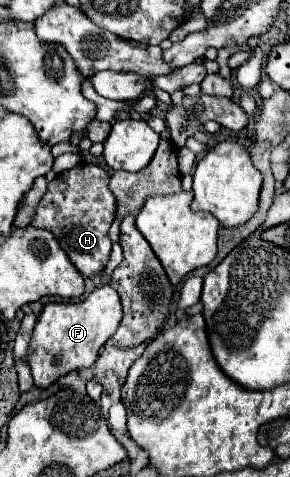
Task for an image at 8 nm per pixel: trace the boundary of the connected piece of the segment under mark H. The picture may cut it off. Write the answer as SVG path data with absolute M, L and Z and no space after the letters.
M80 162L48 182L48 190L38 202L36 214L30 222L34 228L46 228L56 236L62 250L84 278L100 274L112 250L108 228L114 220L116 198L108 188L108 180L110 178L104 168L90 162Z

